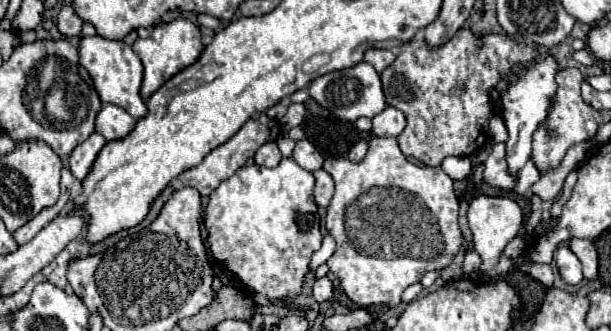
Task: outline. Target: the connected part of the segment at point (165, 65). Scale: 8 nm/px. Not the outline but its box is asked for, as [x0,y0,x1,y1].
[133,17,205,99]

